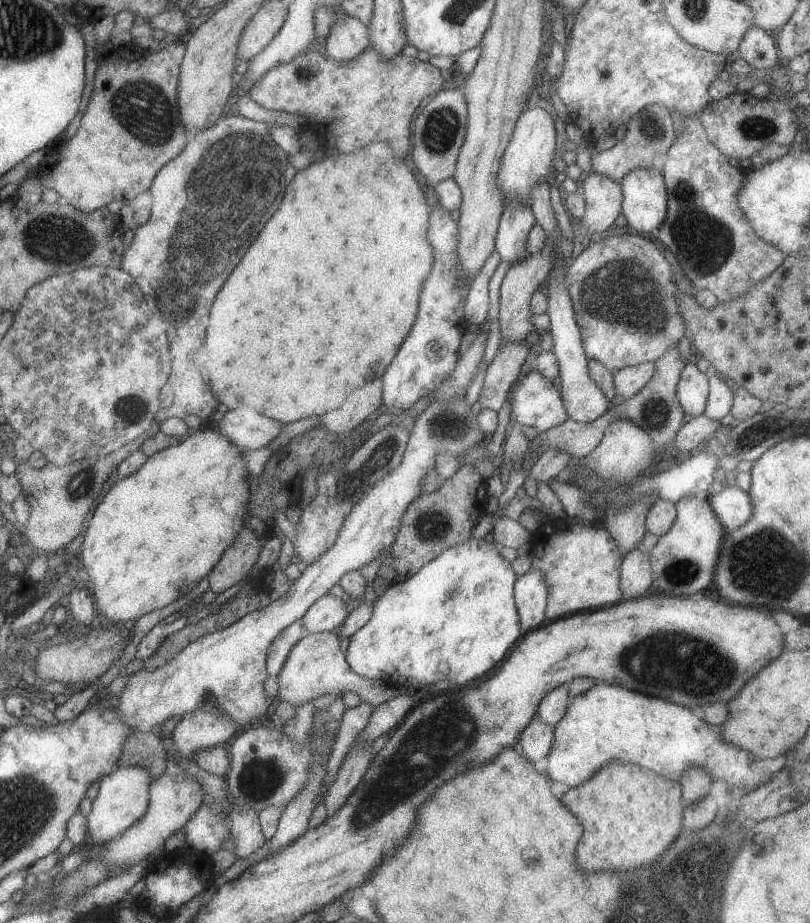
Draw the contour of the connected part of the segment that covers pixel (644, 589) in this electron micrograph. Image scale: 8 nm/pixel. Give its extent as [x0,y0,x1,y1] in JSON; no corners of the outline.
[620,547,653,600]

